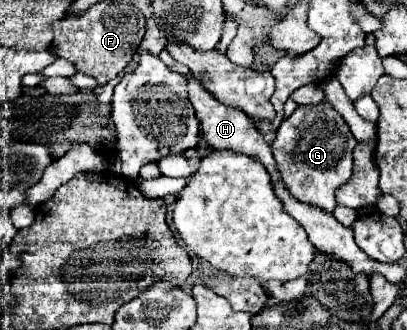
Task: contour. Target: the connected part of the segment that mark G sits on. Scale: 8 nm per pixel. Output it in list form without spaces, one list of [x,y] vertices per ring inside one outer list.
[[[326,102],[318,106],[298,106],[288,116],[274,138],[272,152],[288,190],[302,202],[320,206],[326,212],[334,212],[334,192],[352,176],[352,150],[356,138],[342,116]]]

